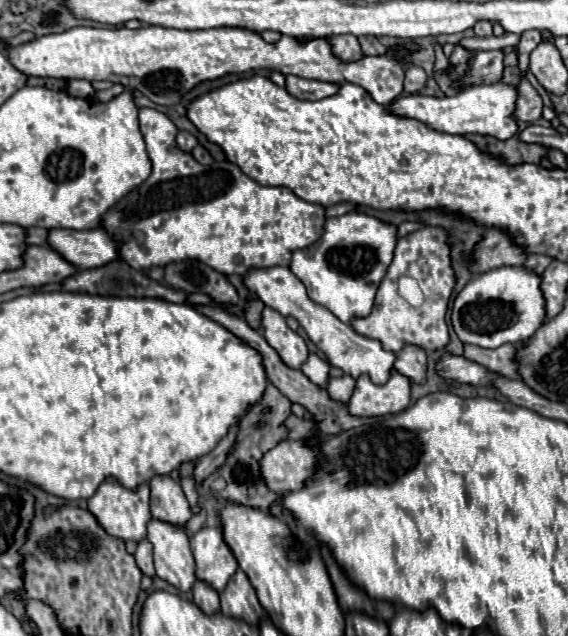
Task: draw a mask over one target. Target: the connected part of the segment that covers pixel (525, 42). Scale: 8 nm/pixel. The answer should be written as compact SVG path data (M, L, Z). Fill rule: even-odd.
M526 31L522 33L522 39L520 39L520 45L518 45L518 65L522 69L522 73L528 69L528 55L530 51L542 41L540 33L538 31Z

